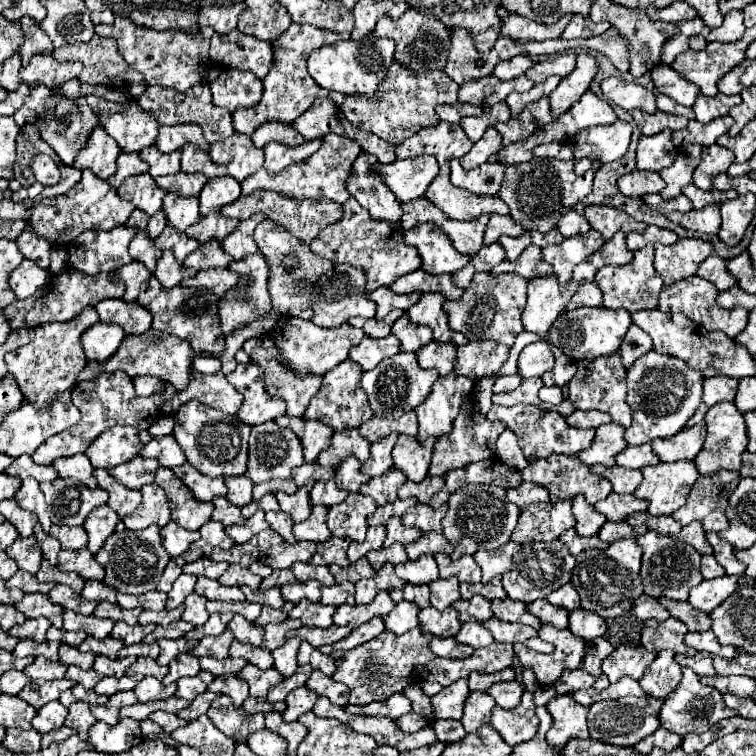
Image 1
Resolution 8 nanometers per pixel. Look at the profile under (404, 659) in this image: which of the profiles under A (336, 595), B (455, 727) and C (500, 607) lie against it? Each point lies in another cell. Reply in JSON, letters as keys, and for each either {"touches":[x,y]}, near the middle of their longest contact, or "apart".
{"A":"apart","B":"apart","C":"apart"}

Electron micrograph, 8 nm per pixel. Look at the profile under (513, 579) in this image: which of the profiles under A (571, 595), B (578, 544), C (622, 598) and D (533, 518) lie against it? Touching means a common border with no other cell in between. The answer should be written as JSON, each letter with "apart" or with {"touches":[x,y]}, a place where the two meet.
{"A":{"touches":[557,588]},"B":{"touches":[566,547]},"C":{"touches":[573,568]},"D":{"touches":[539,541]}}

